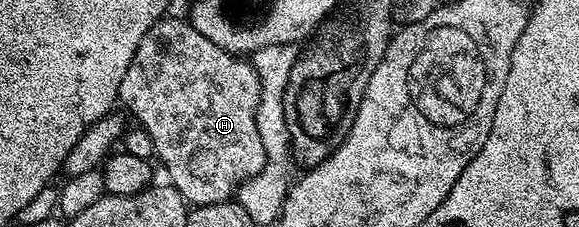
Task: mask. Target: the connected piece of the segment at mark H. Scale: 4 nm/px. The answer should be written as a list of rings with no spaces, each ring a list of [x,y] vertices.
[[[165,16],[142,36],[134,52],[134,60],[130,60],[130,68],[126,68],[126,76],[122,76],[119,101],[125,102],[137,118],[135,121],[151,132],[156,132],[168,121],[178,121],[180,114],[192,114],[192,146],[160,144],[155,147],[155,157],[164,161],[168,169],[167,181],[183,196],[189,207],[195,208],[229,201],[237,193],[239,183],[263,172],[264,165],[268,163],[268,153],[262,144],[256,119],[260,77],[255,66],[243,57],[218,48],[218,44],[206,40],[206,36],[198,32],[191,22],[180,18]]]

